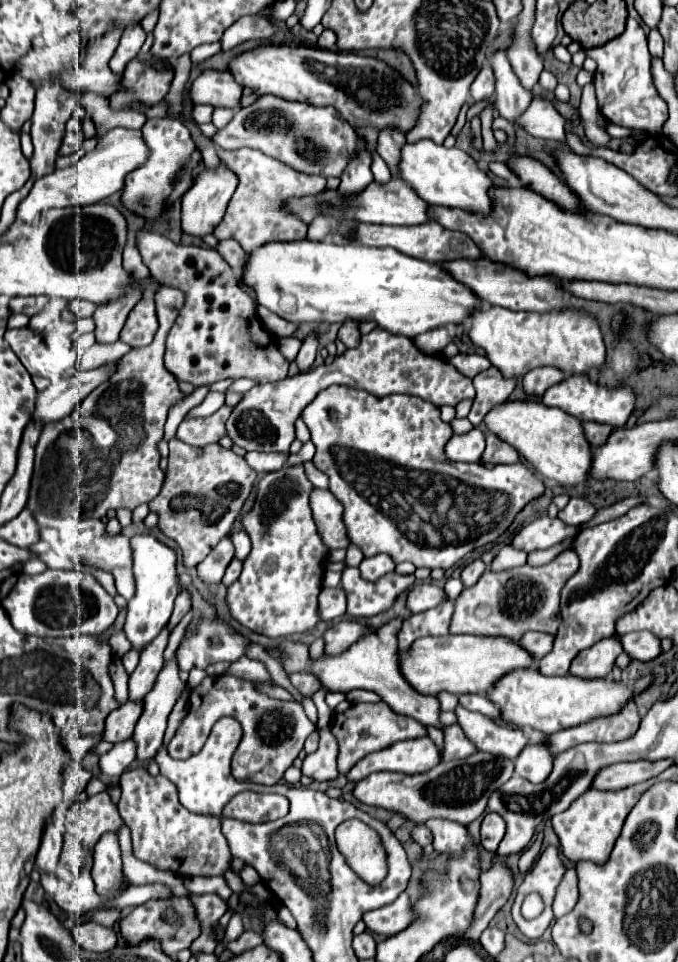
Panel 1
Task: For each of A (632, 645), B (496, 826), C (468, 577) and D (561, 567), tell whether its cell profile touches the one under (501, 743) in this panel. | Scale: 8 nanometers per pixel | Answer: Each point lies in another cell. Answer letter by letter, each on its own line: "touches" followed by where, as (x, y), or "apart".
A: apart
B: apart
C: apart
D: apart

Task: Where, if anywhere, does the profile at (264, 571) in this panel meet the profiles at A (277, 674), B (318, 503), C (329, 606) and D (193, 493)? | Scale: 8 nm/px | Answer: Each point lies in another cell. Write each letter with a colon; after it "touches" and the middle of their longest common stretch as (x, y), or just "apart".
A: apart
B: touches (315, 522)
C: touches (318, 604)
D: touches (256, 483)

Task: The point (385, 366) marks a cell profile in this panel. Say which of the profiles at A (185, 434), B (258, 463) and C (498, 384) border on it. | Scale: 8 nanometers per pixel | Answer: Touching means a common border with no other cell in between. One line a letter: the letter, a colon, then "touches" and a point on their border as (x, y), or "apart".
A: touches (228, 420)
B: touches (267, 451)
C: touches (473, 388)

